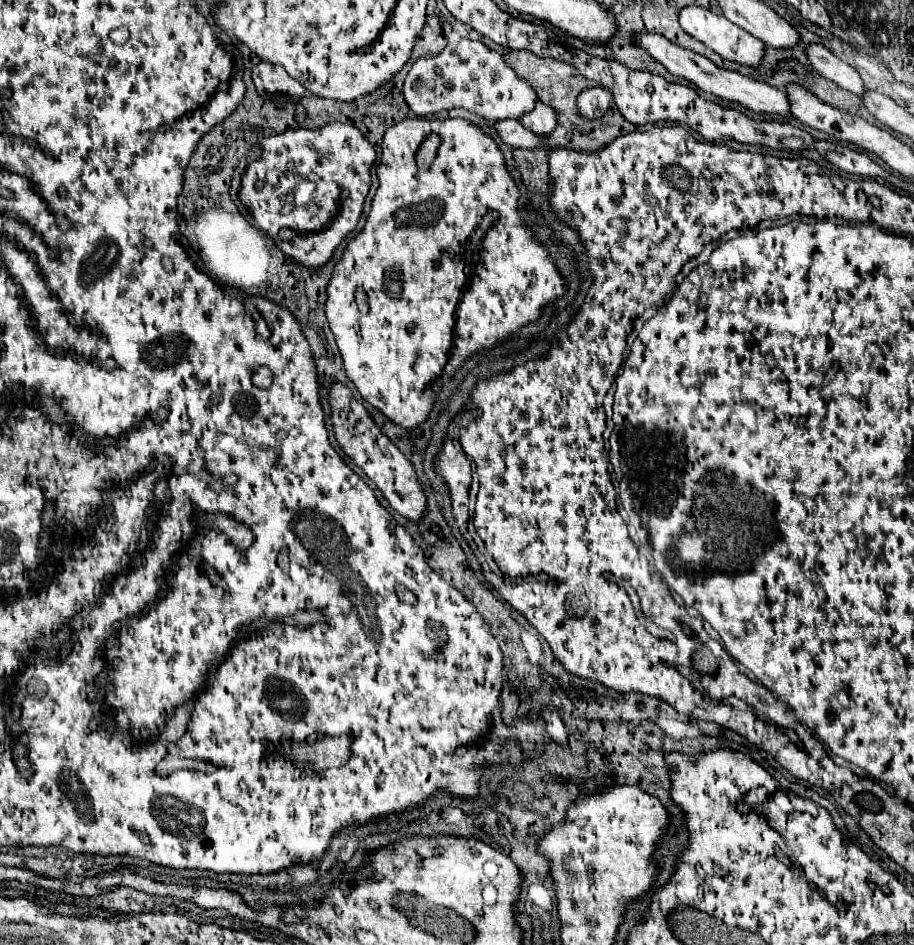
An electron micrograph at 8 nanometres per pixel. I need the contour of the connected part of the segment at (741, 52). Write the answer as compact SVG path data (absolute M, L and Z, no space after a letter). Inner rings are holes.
M690 5L686 9L680 9L678 13L678 21L680 21L680 27L694 39L698 39L700 43L704 43L708 49L716 51L720 57L728 59L728 61L736 61L736 63L742 63L742 65L758 65L758 61L762 59L762 49L764 49L764 43L758 41L756 37L752 37L748 31L736 27L734 23L730 23L724 15L716 15L704 7L696 7L696 5Z

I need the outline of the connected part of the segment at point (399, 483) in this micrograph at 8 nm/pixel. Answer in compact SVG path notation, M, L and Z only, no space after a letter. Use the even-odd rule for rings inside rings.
M334 385L334 389L330 391L330 405L336 441L342 447L342 451L368 475L370 481L374 481L374 485L384 493L394 511L398 511L406 519L418 521L426 511L426 497L410 461L396 449L396 445L386 435L380 433L380 429L370 419L368 411L362 407L362 403L358 403L352 397L348 387Z

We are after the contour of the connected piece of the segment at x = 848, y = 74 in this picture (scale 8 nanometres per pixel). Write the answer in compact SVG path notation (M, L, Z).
M808 45L806 47L806 57L808 57L808 61L810 61L810 65L814 67L816 73L830 79L838 87L842 87L842 89L846 89L854 95L862 95L866 91L866 87L862 85L862 79L856 73L856 69L852 69L842 59L834 57L824 45Z

